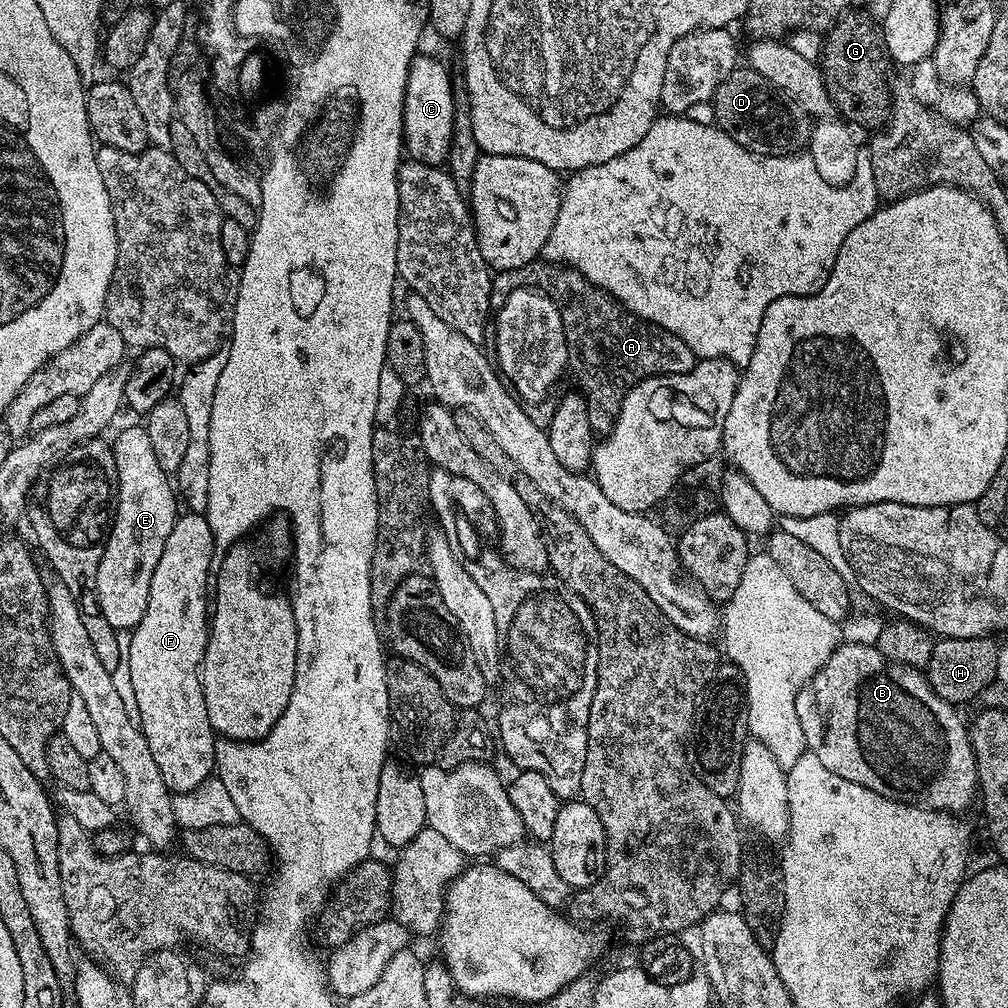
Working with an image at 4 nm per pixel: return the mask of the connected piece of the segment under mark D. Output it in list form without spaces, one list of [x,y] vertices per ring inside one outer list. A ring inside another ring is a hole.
[[[738,66],[733,70],[713,94],[711,108],[715,127],[722,129],[743,148],[755,150],[761,157],[790,156],[809,147],[813,117],[770,82],[766,82],[766,78],[762,78],[762,74],[753,68]]]

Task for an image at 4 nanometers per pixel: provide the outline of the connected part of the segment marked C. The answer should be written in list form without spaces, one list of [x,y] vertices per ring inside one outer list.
[[[424,54],[413,58],[410,74],[406,78],[404,99],[404,146],[411,159],[433,166],[443,165],[447,161],[456,113],[453,87],[454,81],[448,77],[442,61]]]

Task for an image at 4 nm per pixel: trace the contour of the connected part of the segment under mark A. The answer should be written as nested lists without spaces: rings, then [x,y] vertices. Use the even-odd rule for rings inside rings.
[[[540,258],[532,261],[530,272],[536,275],[530,280],[531,287],[549,296],[561,312],[567,335],[567,367],[580,383],[578,388],[588,404],[593,433],[607,434],[612,429],[625,389],[640,372],[684,372],[692,364],[692,356],[688,356],[688,348],[680,340],[672,340],[668,332],[660,332],[657,324],[649,324],[626,310],[609,292],[595,288],[581,272]]]

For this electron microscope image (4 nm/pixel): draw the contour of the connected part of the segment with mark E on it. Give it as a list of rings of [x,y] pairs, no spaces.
[[[147,427],[122,429],[116,441],[111,441],[110,451],[118,470],[114,515],[104,542],[94,591],[100,603],[99,615],[104,616],[114,629],[131,630],[142,622],[142,614],[146,614],[154,566],[158,566],[166,538],[170,538],[170,530],[174,530],[176,525],[178,496],[169,473],[158,466],[158,457],[150,447]]]

